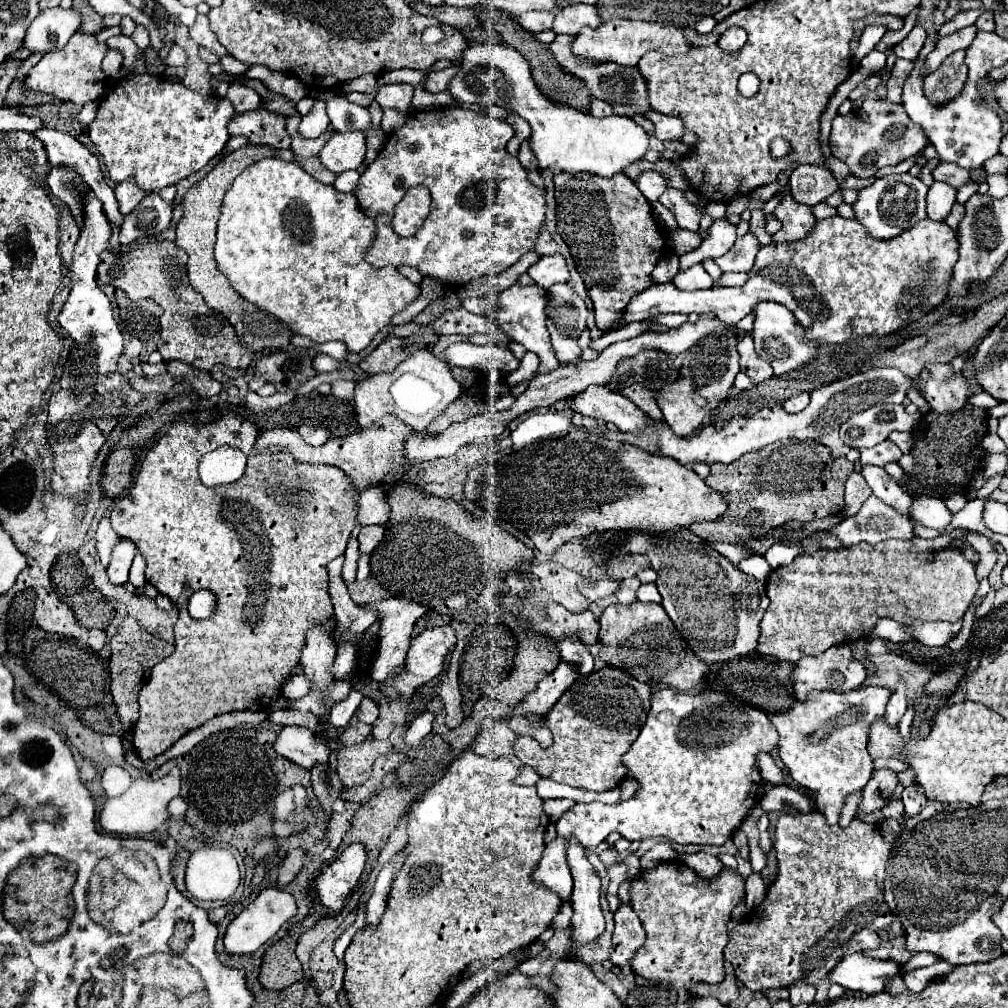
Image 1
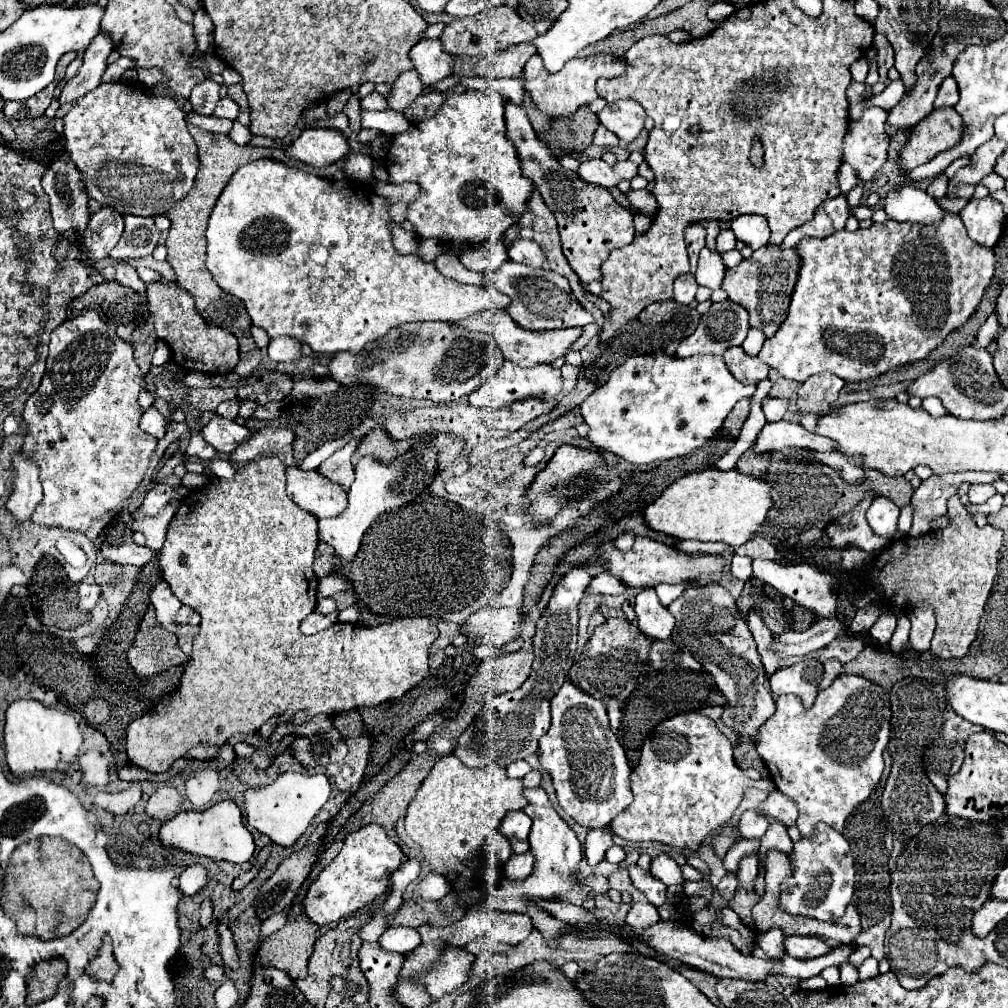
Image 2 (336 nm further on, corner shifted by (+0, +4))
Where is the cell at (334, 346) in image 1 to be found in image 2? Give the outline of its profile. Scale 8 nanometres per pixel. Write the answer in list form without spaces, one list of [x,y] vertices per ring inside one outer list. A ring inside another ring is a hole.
[[[290,337],[274,339],[268,345],[268,357],[272,361],[296,361],[300,359],[300,341]]]

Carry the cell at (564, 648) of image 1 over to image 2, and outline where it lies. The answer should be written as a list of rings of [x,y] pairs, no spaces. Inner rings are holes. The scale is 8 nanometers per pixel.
[[[564,683],[552,699],[552,725],[540,739],[540,765],[550,773],[560,807],[582,827],[608,827],[632,803],[630,767],[624,749],[610,729],[606,705]]]

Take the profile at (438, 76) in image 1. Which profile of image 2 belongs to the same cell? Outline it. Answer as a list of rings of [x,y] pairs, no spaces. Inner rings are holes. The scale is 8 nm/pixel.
[[[410,69],[408,73],[402,73],[394,83],[392,83],[392,91],[386,97],[388,107],[392,111],[404,111],[410,103],[416,101],[416,97],[422,93],[424,85],[420,83],[420,77],[416,75],[414,69]]]

